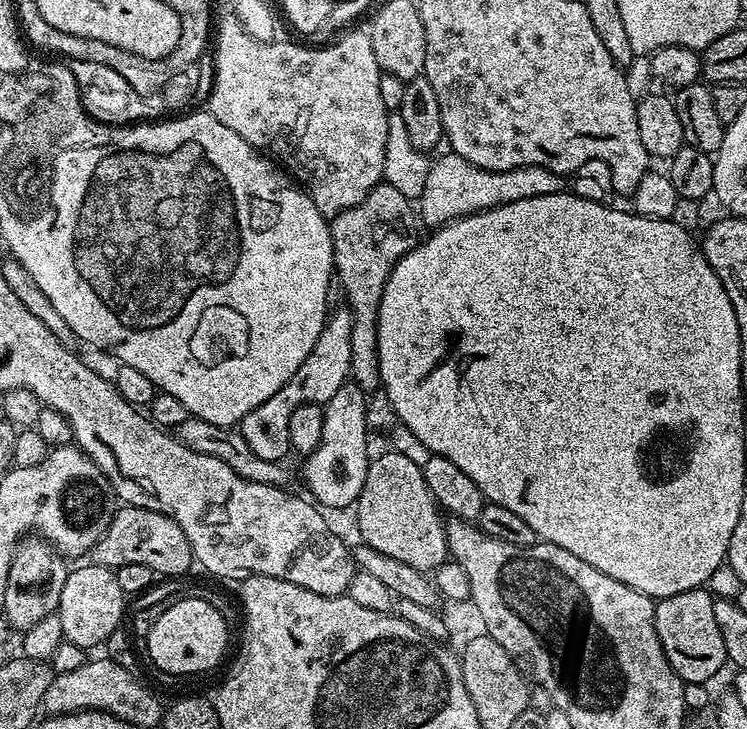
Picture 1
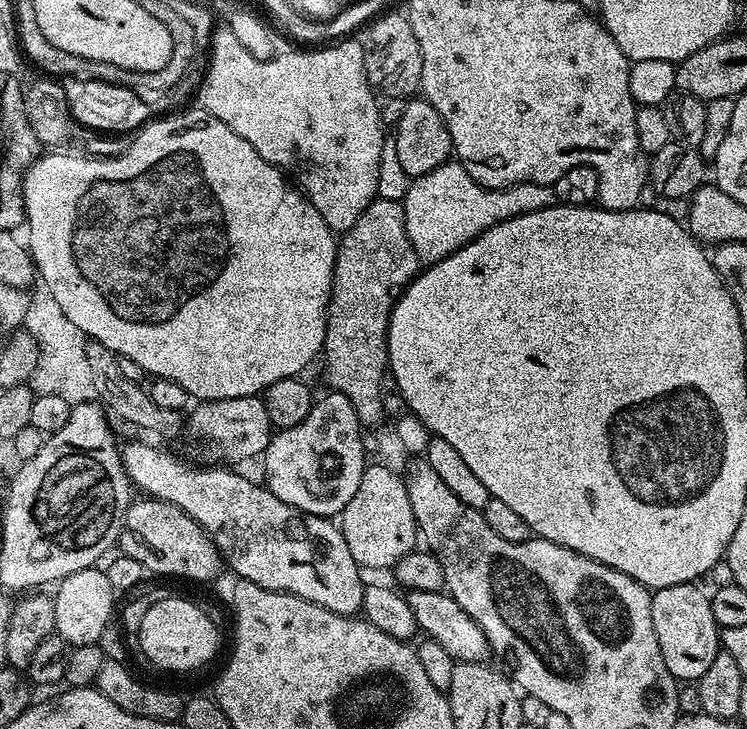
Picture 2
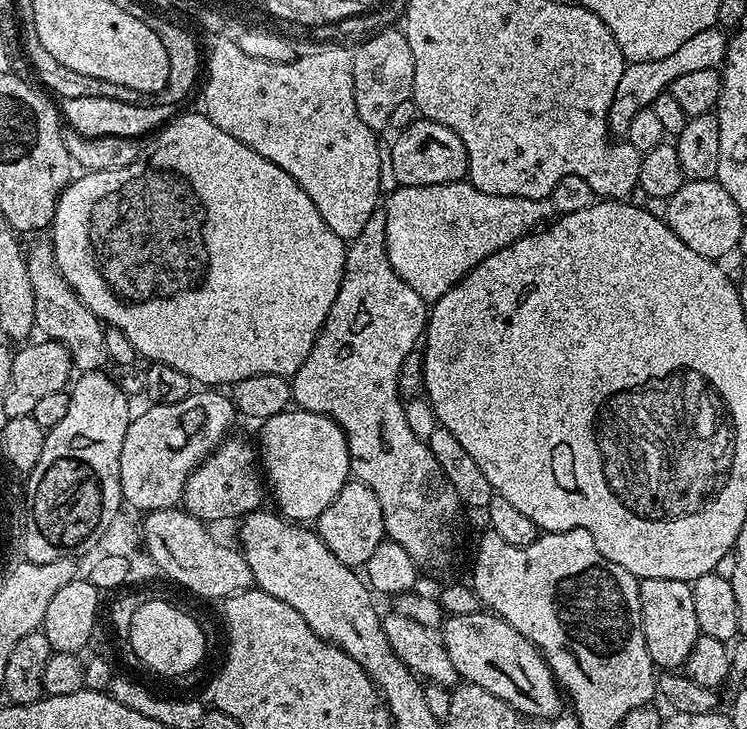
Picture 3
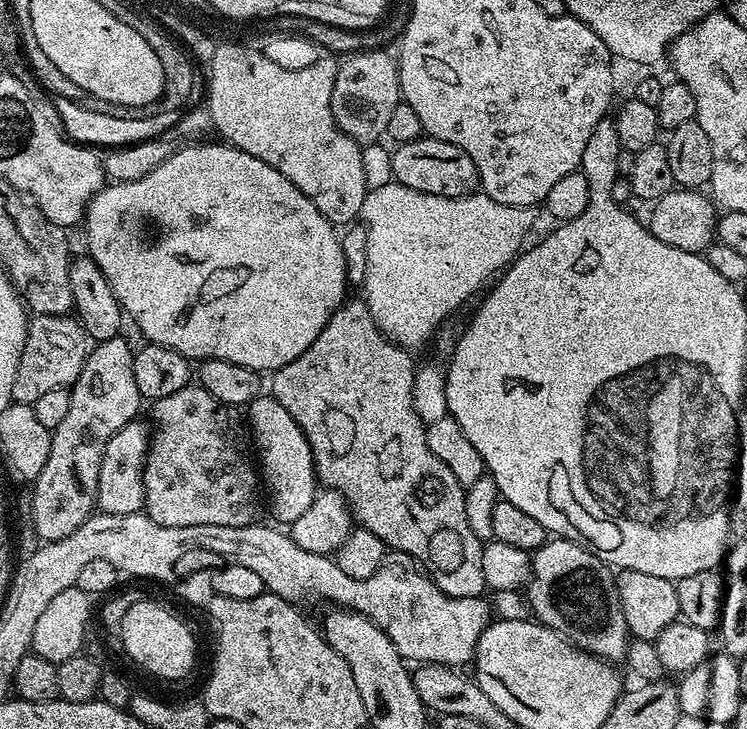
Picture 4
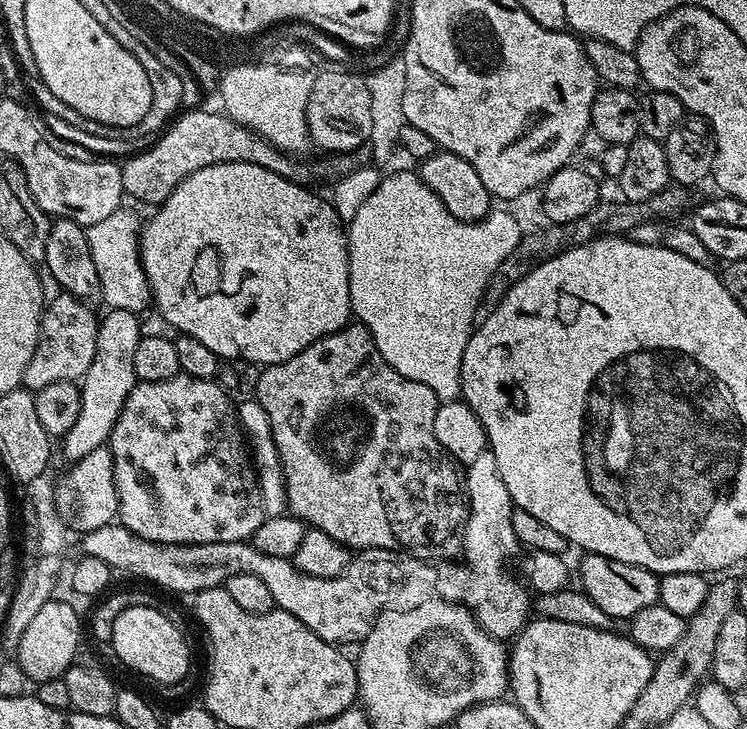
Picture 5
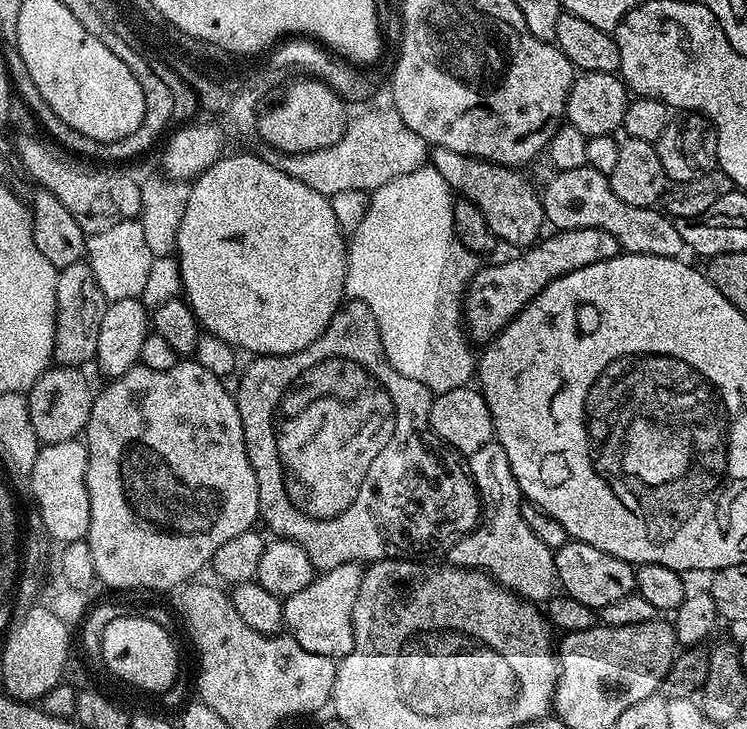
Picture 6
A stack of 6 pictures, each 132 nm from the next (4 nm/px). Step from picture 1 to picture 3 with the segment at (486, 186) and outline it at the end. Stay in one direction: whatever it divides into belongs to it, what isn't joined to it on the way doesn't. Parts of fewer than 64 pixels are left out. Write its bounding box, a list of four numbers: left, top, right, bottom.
[382,179,554,302]

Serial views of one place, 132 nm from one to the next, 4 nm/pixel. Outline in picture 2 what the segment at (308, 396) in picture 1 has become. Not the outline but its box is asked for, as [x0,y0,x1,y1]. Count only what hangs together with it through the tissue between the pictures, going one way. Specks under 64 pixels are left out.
[186,396,274,460]

